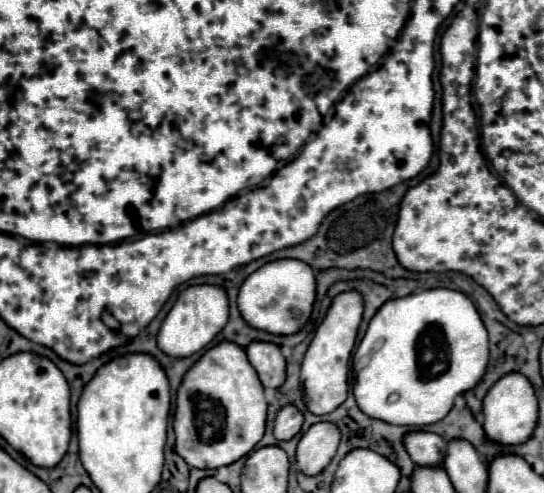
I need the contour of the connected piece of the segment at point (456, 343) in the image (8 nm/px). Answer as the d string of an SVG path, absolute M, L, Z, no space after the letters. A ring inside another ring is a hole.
M429 289L413 293L401 299L387 301L377 315L371 319L363 341L359 343L353 355L355 385L353 395L359 409L379 421L389 425L409 425L421 427L441 421L453 407L457 395L467 393L477 387L489 361L489 341L487 329L471 303L471 299L453 289ZM391 395L397 395L395 401L389 401Z

